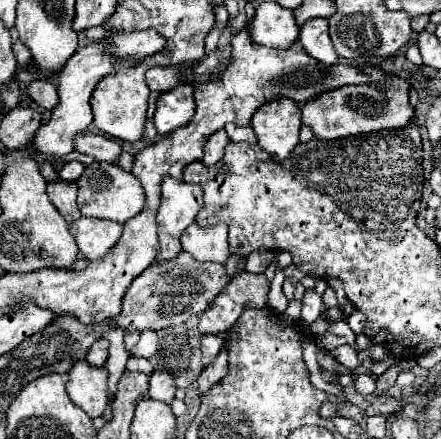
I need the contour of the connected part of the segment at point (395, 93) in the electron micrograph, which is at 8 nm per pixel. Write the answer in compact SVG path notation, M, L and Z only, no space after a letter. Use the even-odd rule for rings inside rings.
M399 79L399 87L391 87L385 91L377 91L369 85L345 85L335 91L321 93L301 107L303 125L309 125L321 139L339 139L371 131L397 129L405 127L411 117L413 109L409 107L409 85L403 79Z

